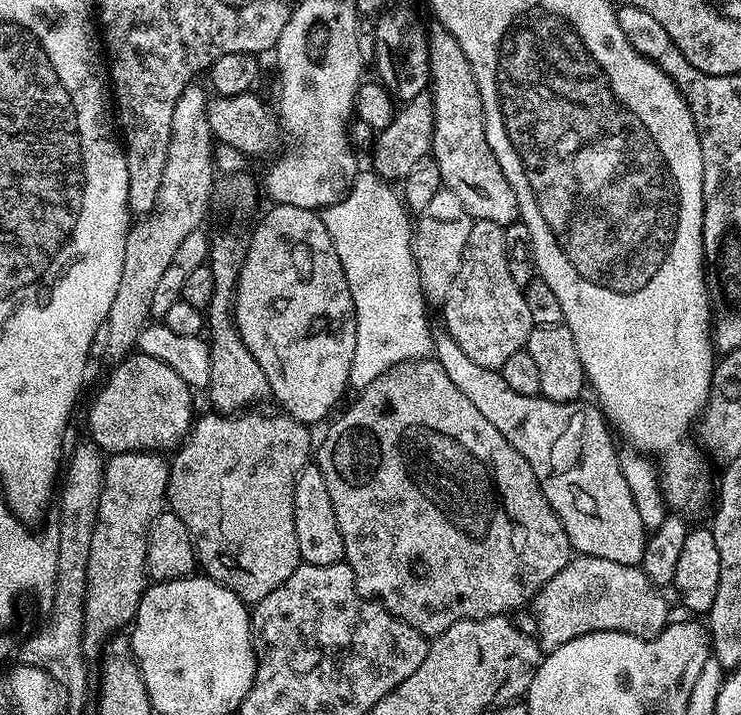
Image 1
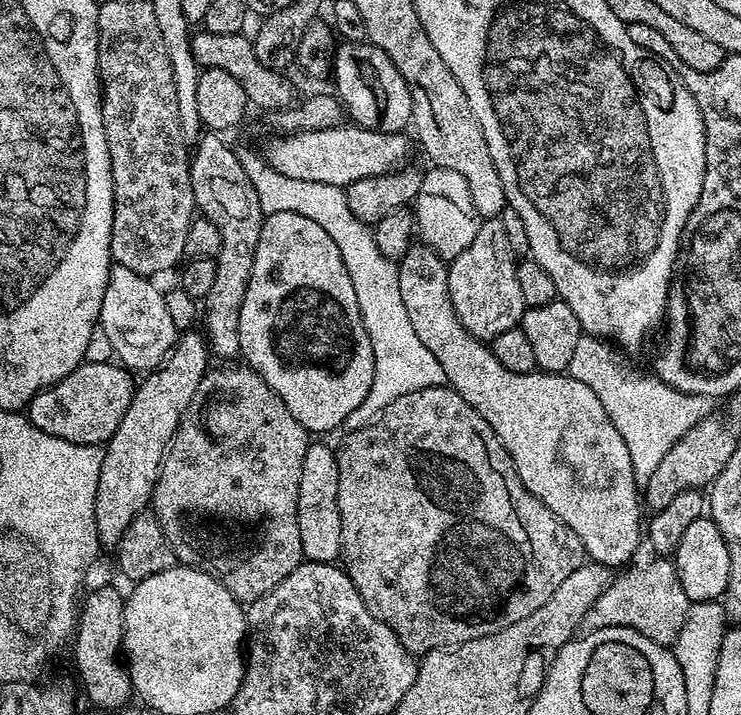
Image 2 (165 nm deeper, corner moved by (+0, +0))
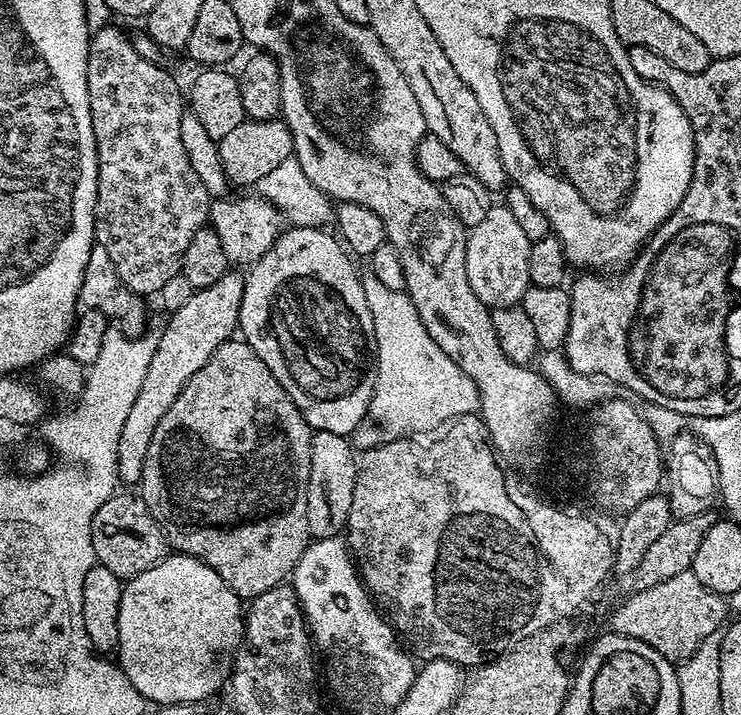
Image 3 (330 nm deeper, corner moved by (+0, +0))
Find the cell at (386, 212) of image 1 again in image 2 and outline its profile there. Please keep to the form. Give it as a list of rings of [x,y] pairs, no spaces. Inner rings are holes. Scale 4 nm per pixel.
[[[288,178],[288,192],[292,192],[292,200],[288,200],[288,204],[292,204],[292,208],[296,208],[296,204],[304,204],[304,208],[300,208],[298,214],[306,218],[314,218],[314,222],[318,222],[318,226],[322,226],[322,230],[326,230],[326,234],[334,238],[334,243],[338,245],[338,250],[342,254],[342,262],[346,262],[346,274],[350,274],[354,294],[358,294],[358,310],[362,314],[362,322],[366,326],[366,334],[374,350],[374,382],[370,382],[370,394],[362,398],[361,405],[357,406],[343,422],[343,431],[349,433],[354,430],[362,430],[366,425],[379,420],[386,406],[402,398],[402,394],[414,394],[414,390],[441,387],[445,383],[444,371],[442,366],[438,366],[438,358],[434,358],[434,354],[430,354],[430,350],[422,346],[418,334],[414,334],[414,326],[410,326],[410,314],[406,314],[406,306],[402,303],[402,289],[398,286],[400,270],[397,261],[382,254],[378,250],[378,243],[375,242],[373,229],[363,224],[358,218],[354,218],[354,214],[348,209],[344,189],[338,186],[324,188],[326,182],[306,184],[300,184],[300,182],[299,178]]]

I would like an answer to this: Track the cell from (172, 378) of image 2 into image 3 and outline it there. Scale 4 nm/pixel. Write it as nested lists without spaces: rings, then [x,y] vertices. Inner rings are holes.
[[[236,270],[225,272],[218,282],[214,282],[209,288],[193,291],[192,298],[186,306],[182,306],[177,312],[171,313],[172,321],[168,324],[162,340],[158,342],[157,352],[153,356],[151,366],[144,383],[144,389],[138,394],[134,406],[130,406],[130,414],[126,418],[126,426],[122,426],[122,438],[118,442],[118,476],[121,481],[139,481],[146,471],[144,455],[164,420],[164,415],[171,413],[176,406],[176,399],[182,394],[182,390],[191,382],[196,374],[201,372],[210,362],[210,358],[225,342],[233,339],[240,322],[240,307],[244,298],[246,280],[239,276]]]

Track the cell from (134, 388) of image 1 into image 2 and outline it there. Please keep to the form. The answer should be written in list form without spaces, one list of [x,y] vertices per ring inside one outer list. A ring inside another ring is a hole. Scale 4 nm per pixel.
[[[111,363],[79,364],[66,378],[34,394],[26,409],[28,420],[38,430],[66,442],[107,445],[137,390],[134,380],[132,384],[133,373],[119,363]]]

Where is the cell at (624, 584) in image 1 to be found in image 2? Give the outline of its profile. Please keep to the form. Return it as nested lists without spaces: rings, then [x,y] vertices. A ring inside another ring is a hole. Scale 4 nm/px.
[[[671,559],[656,560],[645,568],[631,568],[624,570],[629,572],[621,571],[606,586],[594,606],[590,606],[590,610],[584,615],[583,627],[588,630],[633,628],[656,644],[671,646],[678,638],[682,624],[686,622],[690,603],[686,590],[682,590],[682,582],[678,582],[675,563]]]

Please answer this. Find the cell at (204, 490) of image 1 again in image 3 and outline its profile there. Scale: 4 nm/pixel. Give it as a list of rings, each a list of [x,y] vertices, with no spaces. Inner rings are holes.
[[[233,338],[225,342],[212,355],[210,362],[206,362],[204,369],[196,374],[182,390],[182,394],[176,399],[175,416],[176,440],[172,436],[165,438],[164,445],[160,448],[160,461],[153,468],[151,465],[142,477],[142,485],[144,484],[142,499],[148,504],[150,514],[154,514],[154,518],[163,526],[169,545],[177,553],[193,556],[195,560],[209,564],[241,598],[255,598],[261,596],[266,590],[281,587],[291,577],[296,564],[310,543],[306,506],[308,505],[313,429],[308,427],[308,422],[304,419],[300,407],[292,401],[288,389],[270,370],[270,366],[252,349],[252,345],[243,338]]]

